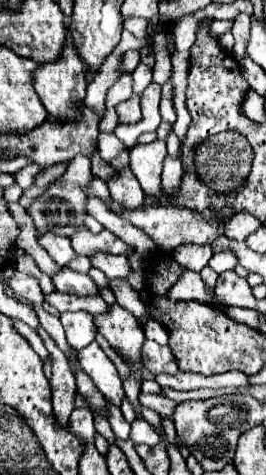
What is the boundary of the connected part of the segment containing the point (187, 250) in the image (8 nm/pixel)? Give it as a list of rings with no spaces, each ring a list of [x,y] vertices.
[[[181,245],[179,249],[173,251],[173,255],[177,261],[181,261],[181,265],[199,273],[207,265],[211,247],[209,245]]]

